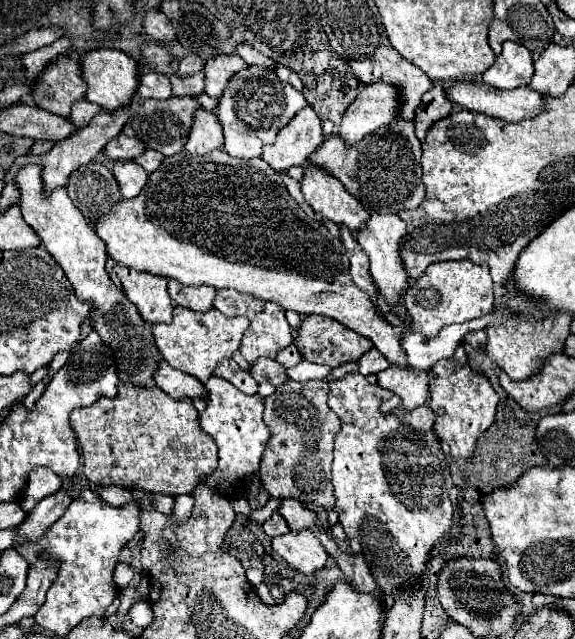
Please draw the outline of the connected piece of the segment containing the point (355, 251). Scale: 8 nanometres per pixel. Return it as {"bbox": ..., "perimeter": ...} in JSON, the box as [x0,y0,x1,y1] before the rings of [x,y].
{"bbox":[340,226,378,302],"perimeter":[[[340,226],[340,230],[342,230],[342,244],[346,248],[346,256],[350,258],[352,280],[364,292],[368,292],[368,296],[376,302],[378,300],[378,288],[374,284],[374,278],[370,276],[370,262],[366,260],[366,252],[362,252],[360,244],[356,242],[356,238],[352,236],[352,232],[346,226]]]}

